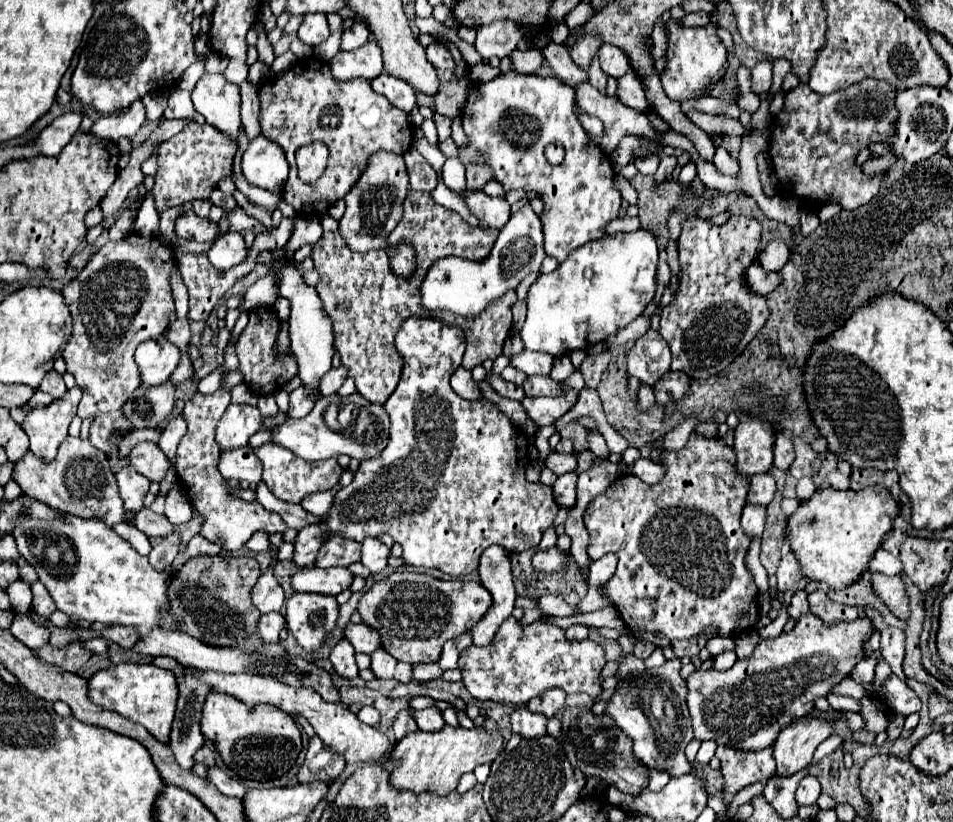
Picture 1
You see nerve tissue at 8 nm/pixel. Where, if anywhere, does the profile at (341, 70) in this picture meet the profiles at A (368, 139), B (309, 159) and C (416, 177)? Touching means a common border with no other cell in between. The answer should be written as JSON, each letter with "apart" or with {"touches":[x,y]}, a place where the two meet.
{"A":{"touches":[343,80]},"B":"apart","C":"apart"}

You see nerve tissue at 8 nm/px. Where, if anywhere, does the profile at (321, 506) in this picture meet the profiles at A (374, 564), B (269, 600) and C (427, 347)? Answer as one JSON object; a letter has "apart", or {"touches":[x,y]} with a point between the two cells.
{"A":"apart","B":"apart","C":{"touches":[332,503]}}

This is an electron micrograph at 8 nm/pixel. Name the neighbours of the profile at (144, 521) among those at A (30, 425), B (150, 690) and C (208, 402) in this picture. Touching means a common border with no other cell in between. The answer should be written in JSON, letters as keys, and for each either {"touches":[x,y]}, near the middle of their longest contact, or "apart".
{"A":{"touches":[50,458]},"B":"apart","C":{"touches":[200,521]}}

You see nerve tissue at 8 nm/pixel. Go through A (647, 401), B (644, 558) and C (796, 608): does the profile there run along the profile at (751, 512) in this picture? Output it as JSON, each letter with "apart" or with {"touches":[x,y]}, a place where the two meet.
{"A":"apart","B":{"touches":[740,525]},"C":"apart"}

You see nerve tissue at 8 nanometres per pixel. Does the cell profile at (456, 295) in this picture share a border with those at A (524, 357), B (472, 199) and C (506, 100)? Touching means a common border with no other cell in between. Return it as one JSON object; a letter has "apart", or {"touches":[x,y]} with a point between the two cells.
{"A":"apart","B":{"touches":[505,223]},"C":{"touches":[543,235]}}

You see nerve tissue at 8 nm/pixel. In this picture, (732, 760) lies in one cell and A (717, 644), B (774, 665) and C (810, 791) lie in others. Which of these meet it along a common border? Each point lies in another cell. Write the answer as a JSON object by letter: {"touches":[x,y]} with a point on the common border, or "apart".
{"A":"apart","B":{"touches":[743,750]},"C":"apart"}

